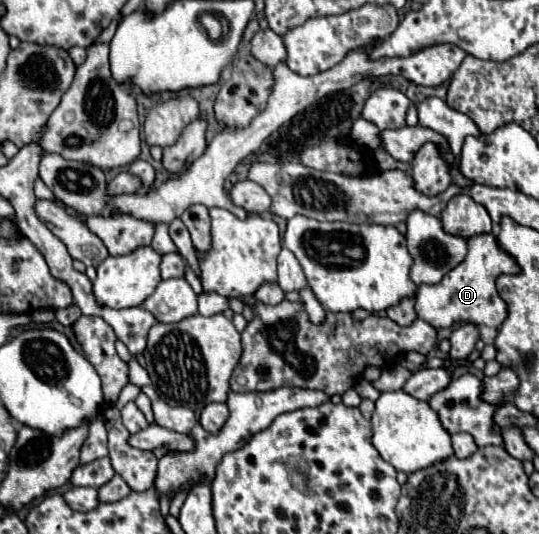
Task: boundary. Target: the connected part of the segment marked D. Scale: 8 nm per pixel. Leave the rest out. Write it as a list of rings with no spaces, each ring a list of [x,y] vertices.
[[[493,233],[475,235],[469,239],[469,253],[465,261],[449,271],[439,285],[419,285],[415,297],[417,317],[435,329],[451,327],[455,321],[471,321],[475,325],[497,329],[503,323],[503,317],[507,317],[507,303],[499,297],[495,281],[499,275],[515,273],[521,273],[519,265],[515,265],[515,259],[509,253],[503,253],[503,249],[499,249],[497,237]]]

